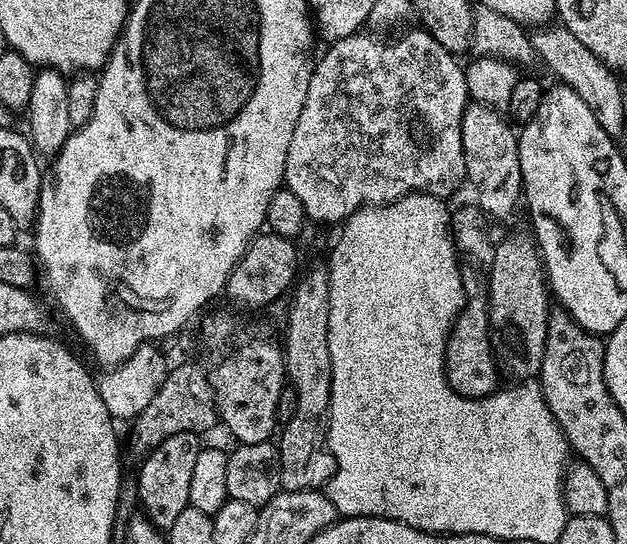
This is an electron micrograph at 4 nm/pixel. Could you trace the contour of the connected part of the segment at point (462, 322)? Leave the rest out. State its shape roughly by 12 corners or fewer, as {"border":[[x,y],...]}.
{"border":[[470,297],[447,336],[443,369],[457,396],[500,387],[487,301]]}

